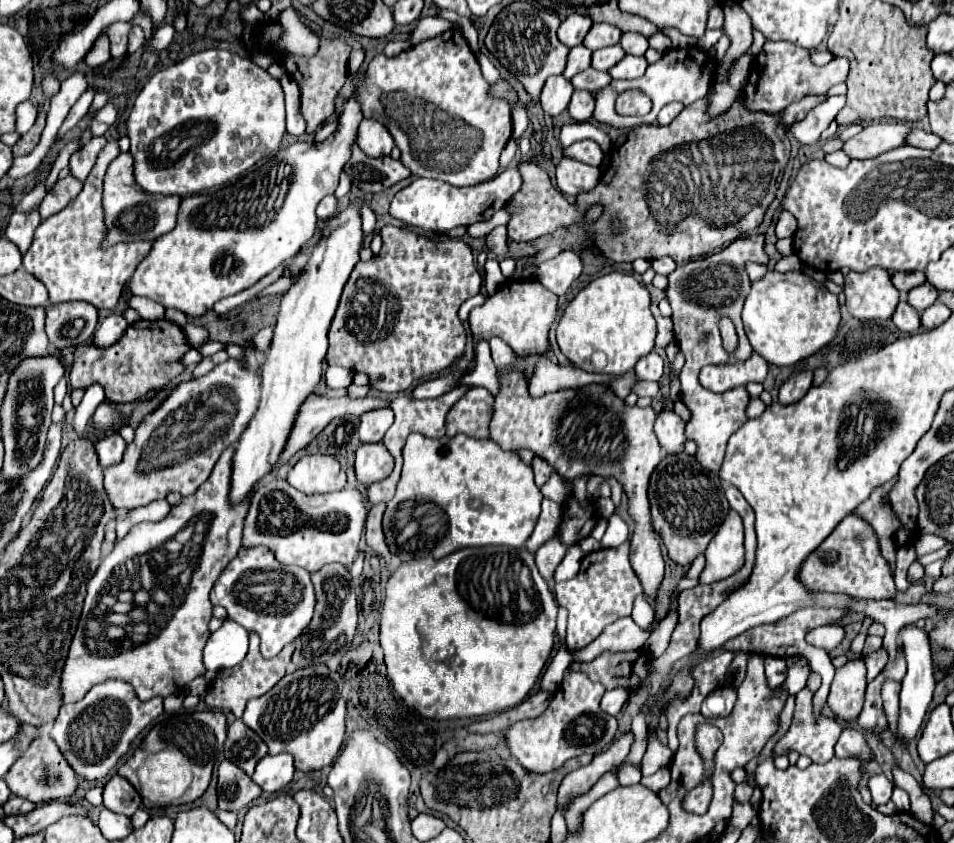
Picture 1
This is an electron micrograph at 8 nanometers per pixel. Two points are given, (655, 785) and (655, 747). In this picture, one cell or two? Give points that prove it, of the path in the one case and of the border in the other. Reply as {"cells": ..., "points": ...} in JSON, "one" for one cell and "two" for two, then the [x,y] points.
{"cells":"two","points":[[643,776],[653,775],[654,773],[656,773],[656,771],[659,771],[661,768],[669,768]]}

